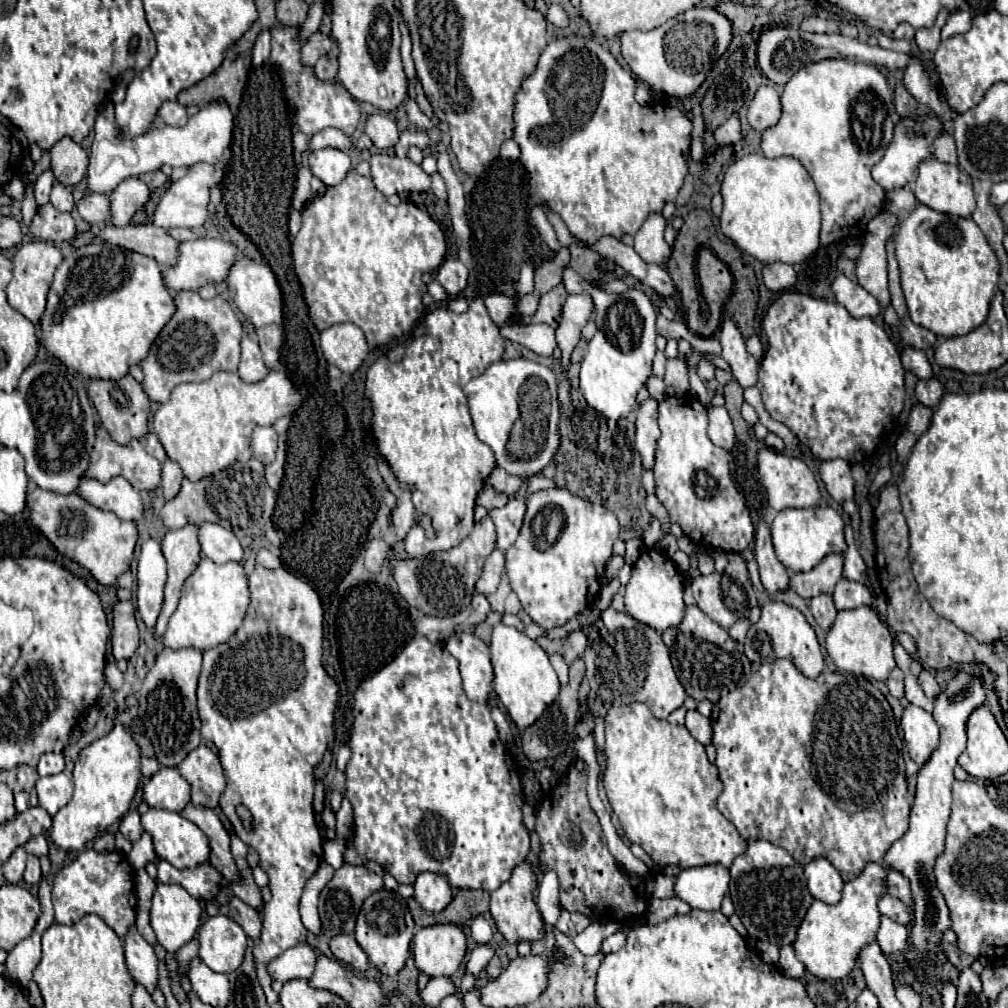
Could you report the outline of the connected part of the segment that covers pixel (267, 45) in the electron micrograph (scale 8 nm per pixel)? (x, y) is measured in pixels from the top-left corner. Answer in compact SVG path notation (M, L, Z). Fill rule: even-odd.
M261 31L253 47L253 67L259 67L263 61L267 61L269 53L271 53L271 35L269 31Z

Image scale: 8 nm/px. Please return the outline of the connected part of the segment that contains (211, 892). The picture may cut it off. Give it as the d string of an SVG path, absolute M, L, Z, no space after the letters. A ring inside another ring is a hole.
M159 859L157 879L161 883L181 885L195 899L213 899L221 889L221 873L211 863L203 863L195 869L177 869L165 859Z

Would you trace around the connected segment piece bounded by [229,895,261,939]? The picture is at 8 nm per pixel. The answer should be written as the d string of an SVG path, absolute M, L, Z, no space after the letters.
M235 895L229 899L229 913L245 929L247 937L257 939L261 935L261 917L259 917L259 913Z

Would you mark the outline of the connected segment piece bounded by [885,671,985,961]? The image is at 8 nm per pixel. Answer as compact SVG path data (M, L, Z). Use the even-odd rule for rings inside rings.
M955 671L945 687L935 699L933 719L941 729L941 741L937 751L929 757L929 761L919 769L915 803L911 807L911 825L909 831L891 845L885 855L885 867L893 867L901 871L911 881L911 891L915 897L915 927L911 929L913 943L923 949L927 955L935 955L937 961L945 961L945 953L941 949L941 935L949 929L949 909L945 905L943 895L933 885L933 863L937 855L943 853L945 847L945 829L951 811L951 785L955 781L953 767L957 765L957 757L963 753L967 743L965 725L969 715L985 703L985 689L979 677L969 675L965 671Z

